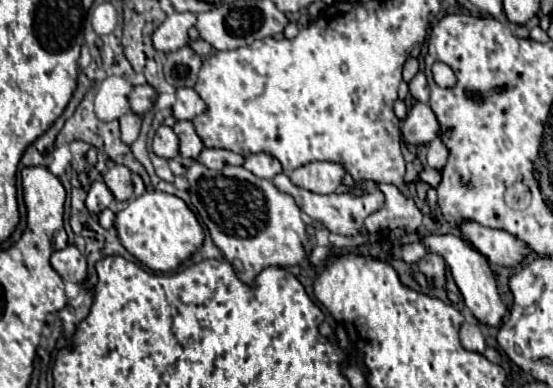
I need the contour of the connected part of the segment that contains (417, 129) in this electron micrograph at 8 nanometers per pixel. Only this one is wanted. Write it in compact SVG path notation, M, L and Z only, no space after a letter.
M417 102L399 126L407 144L427 144L439 136L439 124L429 104Z

